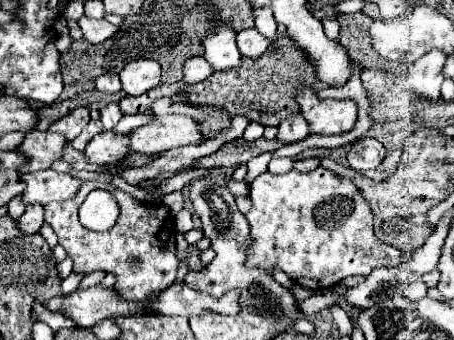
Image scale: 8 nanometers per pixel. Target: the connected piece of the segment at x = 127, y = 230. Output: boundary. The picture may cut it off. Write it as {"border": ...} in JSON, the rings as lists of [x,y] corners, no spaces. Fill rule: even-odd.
{"border":[[[85,182],[83,188],[79,190],[79,196],[75,200],[65,200],[65,202],[51,202],[45,206],[45,222],[55,230],[59,236],[59,244],[65,248],[67,256],[73,260],[73,270],[75,272],[95,272],[95,270],[105,270],[117,276],[117,292],[125,300],[145,300],[149,294],[161,292],[175,280],[177,274],[177,264],[179,260],[175,254],[169,250],[169,240],[175,234],[173,218],[162,205],[143,204],[133,198],[130,194],[117,190],[111,184],[105,182]],[[91,190],[107,190],[111,192],[119,204],[120,214],[117,224],[103,234],[91,232],[81,226],[79,222],[79,206],[83,204],[85,196]]]}

